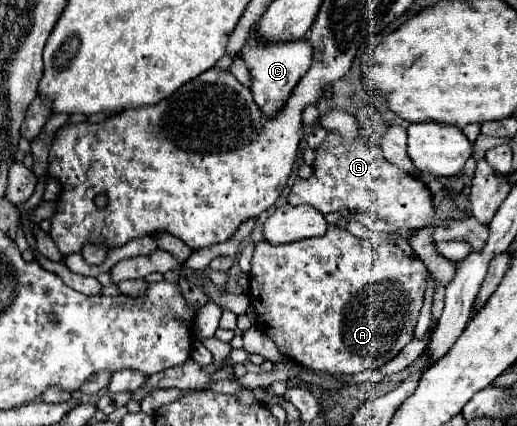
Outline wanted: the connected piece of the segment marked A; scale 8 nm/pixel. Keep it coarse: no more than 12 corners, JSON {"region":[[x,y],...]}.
{"region":[[330,225],[258,243],[248,297],[298,365],[356,375],[414,339],[426,273]]}

